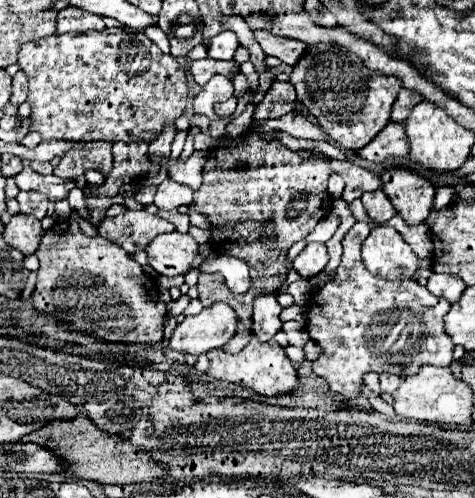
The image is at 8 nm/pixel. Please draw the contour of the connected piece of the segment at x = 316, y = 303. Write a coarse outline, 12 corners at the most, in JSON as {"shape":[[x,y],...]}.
{"shape":[[343,238],[309,300],[317,376],[347,400],[363,374],[449,366],[451,304],[361,260]]}

